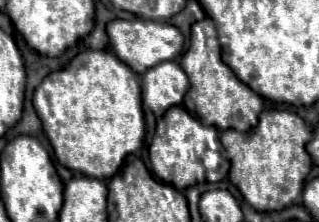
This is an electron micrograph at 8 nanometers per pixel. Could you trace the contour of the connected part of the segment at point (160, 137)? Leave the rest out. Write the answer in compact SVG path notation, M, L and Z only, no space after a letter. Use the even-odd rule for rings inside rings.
M171 107L157 121L157 131L149 146L152 173L159 181L169 183L179 191L197 183L221 181L220 166L223 158L219 151L221 143L218 135L216 128L199 123L183 107Z

